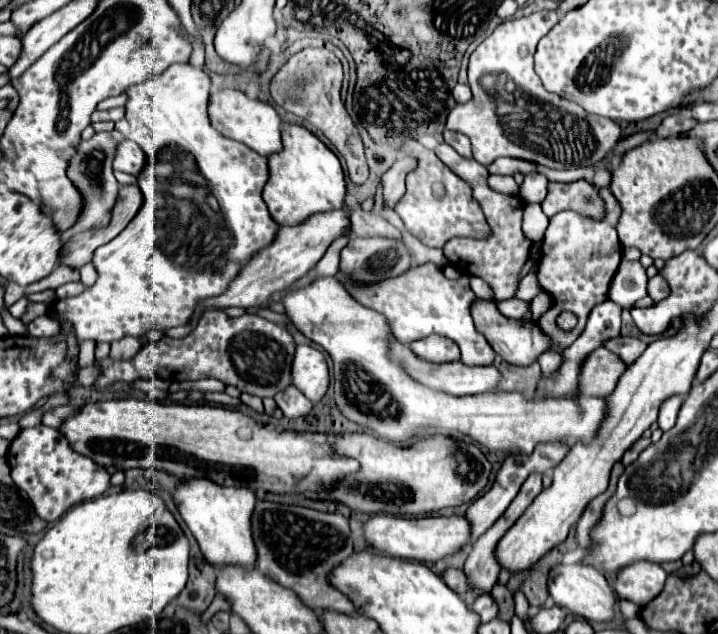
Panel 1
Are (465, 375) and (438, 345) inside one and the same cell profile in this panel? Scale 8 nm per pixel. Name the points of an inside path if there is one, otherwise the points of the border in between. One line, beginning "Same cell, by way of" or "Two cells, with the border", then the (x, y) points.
Two cells, with the border (409, 345), (410, 350), (416, 356), (418, 356), (418, 358), (421, 358), (426, 362), (444, 363), (461, 360)

